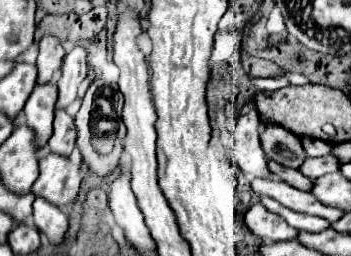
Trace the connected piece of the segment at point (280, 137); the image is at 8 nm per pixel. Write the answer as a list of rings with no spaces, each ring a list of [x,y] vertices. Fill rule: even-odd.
[[[275,124],[265,126],[263,150],[267,156],[287,168],[301,168],[307,154],[297,136],[291,136],[285,128],[275,128]]]

